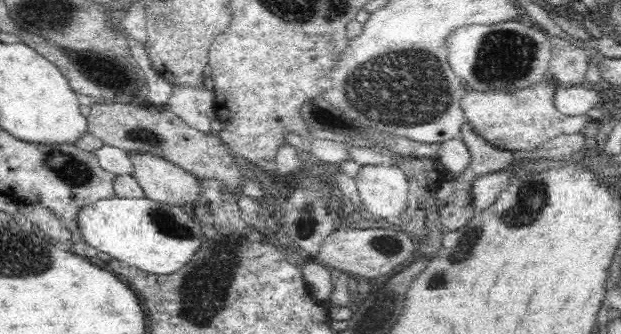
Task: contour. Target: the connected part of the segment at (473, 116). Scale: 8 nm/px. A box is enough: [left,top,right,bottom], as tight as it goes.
[460,75,602,152]

